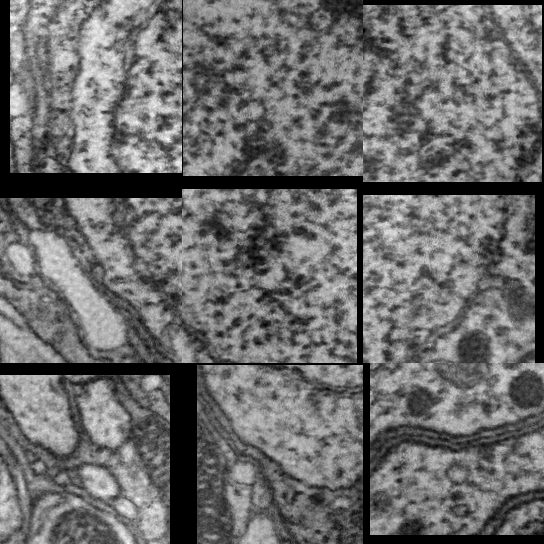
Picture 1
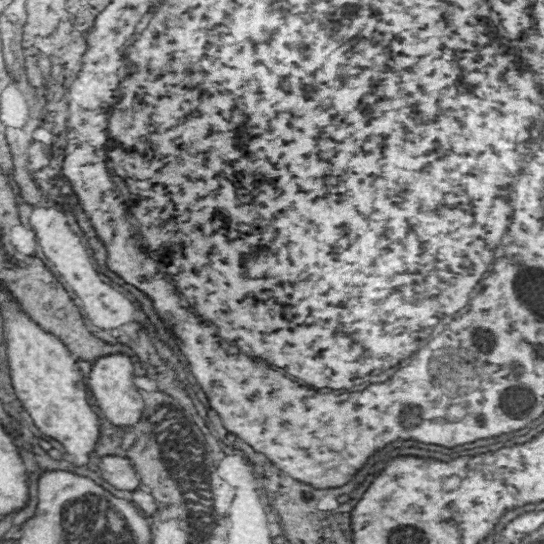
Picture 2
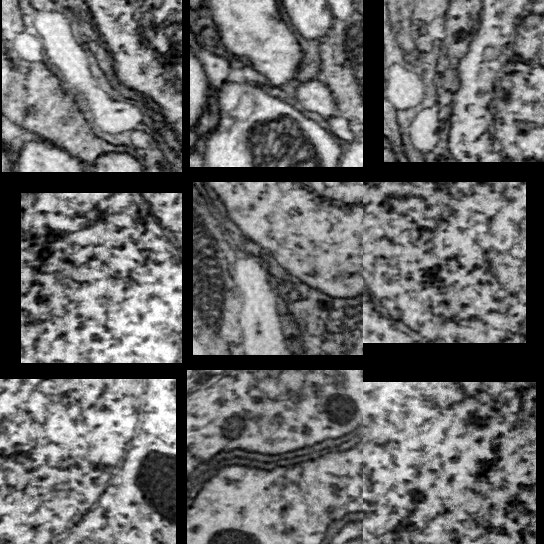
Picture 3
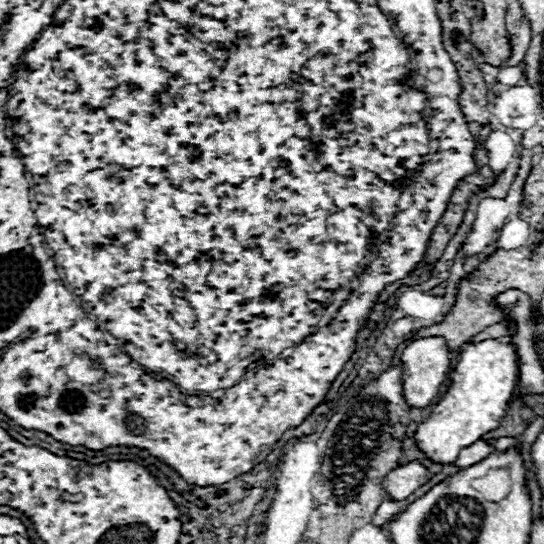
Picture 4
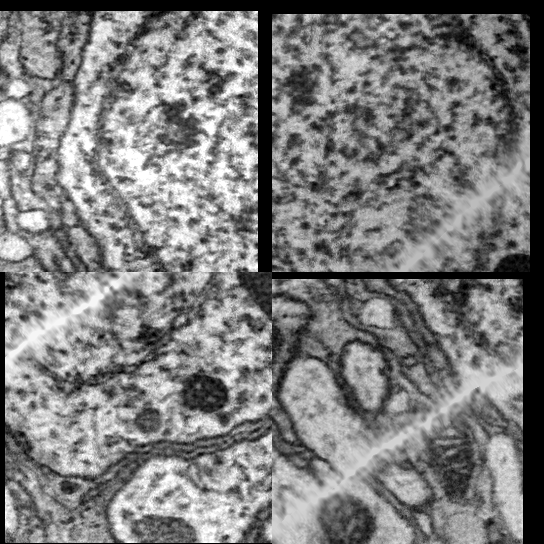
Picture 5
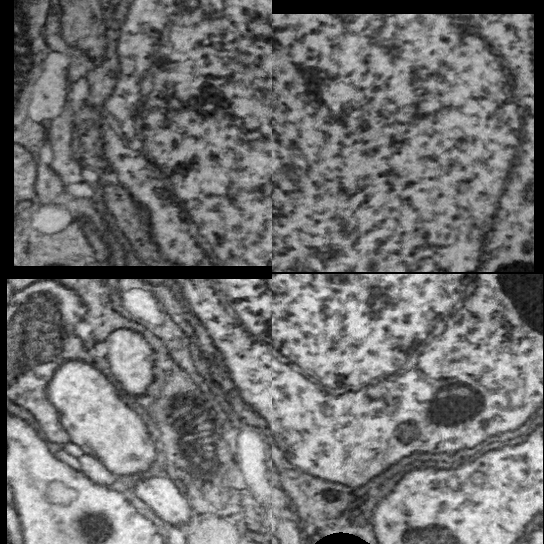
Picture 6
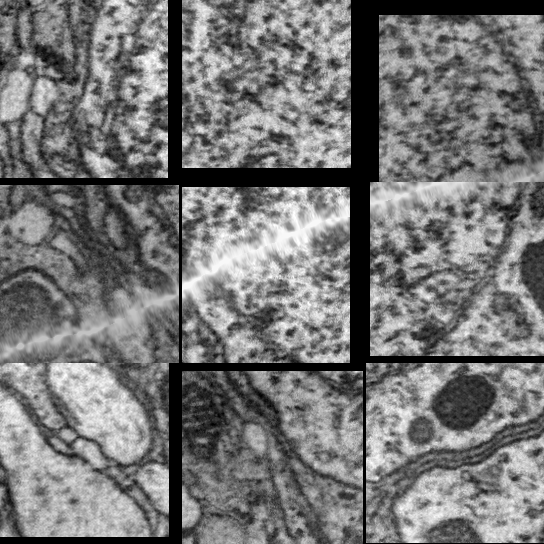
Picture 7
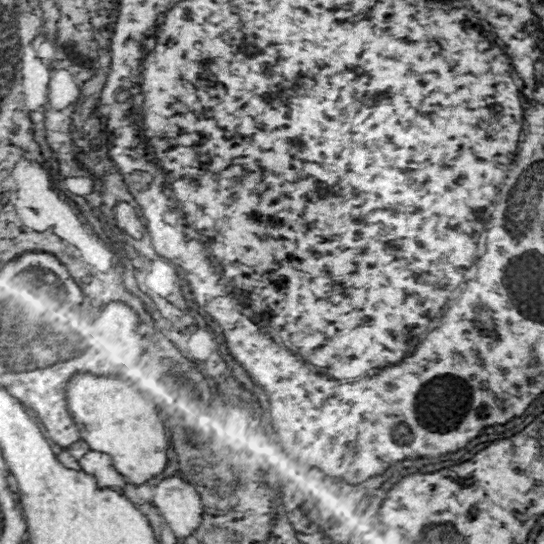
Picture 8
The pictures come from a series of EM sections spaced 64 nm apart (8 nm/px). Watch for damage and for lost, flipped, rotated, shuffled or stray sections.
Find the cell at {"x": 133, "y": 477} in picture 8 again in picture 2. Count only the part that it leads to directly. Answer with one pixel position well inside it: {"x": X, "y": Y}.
{"x": 48, "y": 382}

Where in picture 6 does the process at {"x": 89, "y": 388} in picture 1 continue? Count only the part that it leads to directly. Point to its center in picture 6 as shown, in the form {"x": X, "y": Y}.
{"x": 131, "y": 358}

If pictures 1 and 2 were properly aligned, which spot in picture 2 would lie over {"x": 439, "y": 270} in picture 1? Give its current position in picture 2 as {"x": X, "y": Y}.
{"x": 448, "y": 257}

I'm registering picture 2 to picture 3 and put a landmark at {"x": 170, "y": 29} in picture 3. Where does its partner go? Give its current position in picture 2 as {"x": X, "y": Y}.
{"x": 168, "y": 220}

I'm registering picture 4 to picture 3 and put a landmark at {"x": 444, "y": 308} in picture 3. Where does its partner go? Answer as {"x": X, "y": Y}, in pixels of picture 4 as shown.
{"x": 261, "y": 328}

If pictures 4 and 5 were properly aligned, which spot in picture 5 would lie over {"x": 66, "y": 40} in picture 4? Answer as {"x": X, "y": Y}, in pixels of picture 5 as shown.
{"x": 456, "y": 59}

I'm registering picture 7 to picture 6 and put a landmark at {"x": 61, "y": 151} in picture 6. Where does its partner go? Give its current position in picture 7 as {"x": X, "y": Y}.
{"x": 25, "y": 156}

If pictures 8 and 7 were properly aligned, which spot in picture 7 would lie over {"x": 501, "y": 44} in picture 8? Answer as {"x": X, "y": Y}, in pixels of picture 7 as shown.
{"x": 513, "y": 65}

